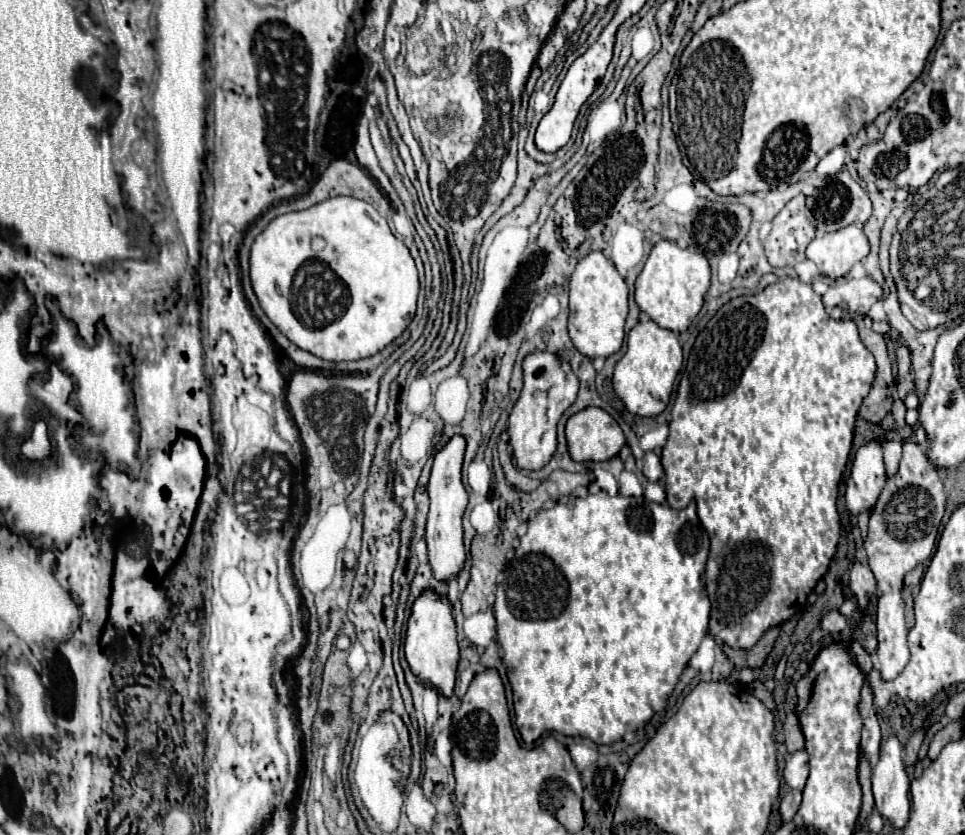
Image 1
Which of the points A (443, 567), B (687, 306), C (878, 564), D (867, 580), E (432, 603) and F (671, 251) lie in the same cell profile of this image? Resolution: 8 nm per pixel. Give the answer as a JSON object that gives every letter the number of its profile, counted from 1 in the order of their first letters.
{"A":1,"B":2,"C":3,"D":4,"E":5,"F":2}

